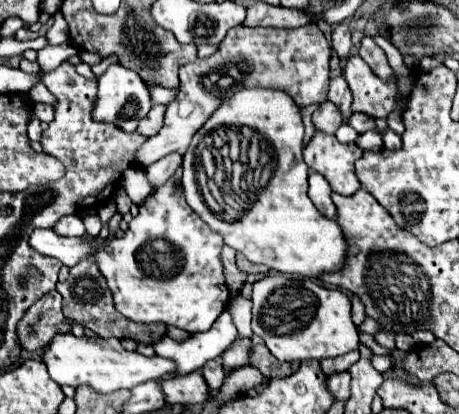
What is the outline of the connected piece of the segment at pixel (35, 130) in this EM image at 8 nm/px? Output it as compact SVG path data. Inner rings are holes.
M31 115L31 117L29 117L27 135L29 135L31 143L39 143L39 139L41 139L41 125L39 125L39 119L37 119L35 115Z

